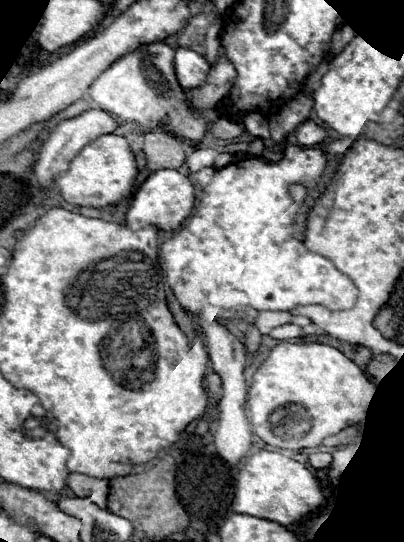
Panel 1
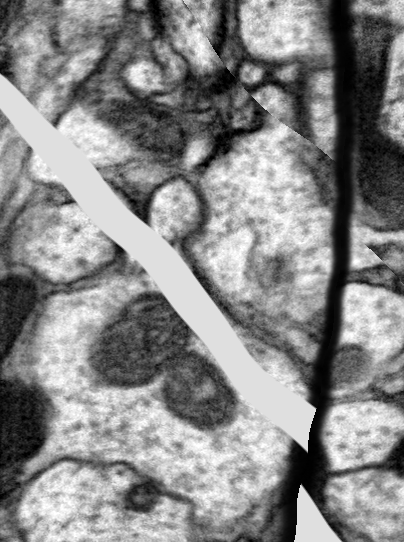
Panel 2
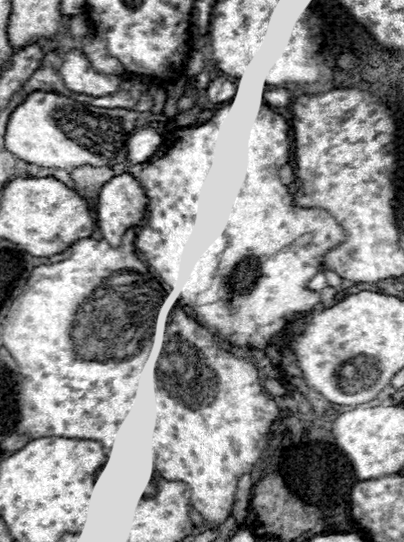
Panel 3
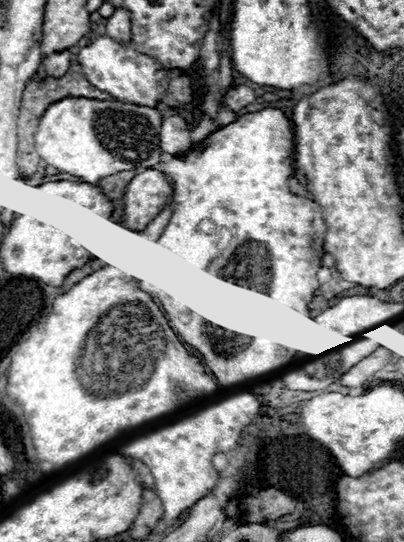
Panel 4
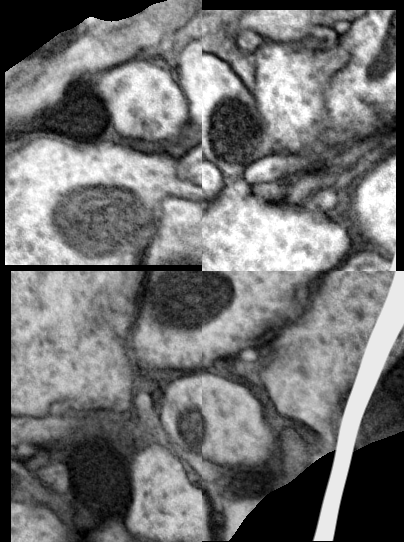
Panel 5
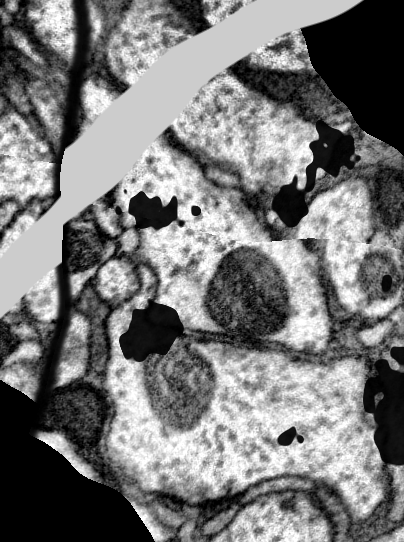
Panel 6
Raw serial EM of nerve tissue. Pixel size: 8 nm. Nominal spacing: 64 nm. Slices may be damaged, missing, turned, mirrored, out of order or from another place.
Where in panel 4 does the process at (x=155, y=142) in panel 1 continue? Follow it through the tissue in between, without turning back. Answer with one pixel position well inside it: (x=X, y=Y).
(x=114, y=187)

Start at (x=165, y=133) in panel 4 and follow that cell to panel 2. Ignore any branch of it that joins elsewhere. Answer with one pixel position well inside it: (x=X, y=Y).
(x=196, y=153)

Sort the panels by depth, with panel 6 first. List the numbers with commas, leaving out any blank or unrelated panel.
6, 5, 4, 3, 2, 1

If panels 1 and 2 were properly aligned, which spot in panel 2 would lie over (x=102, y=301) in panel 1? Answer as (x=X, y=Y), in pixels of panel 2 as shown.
(x=142, y=358)

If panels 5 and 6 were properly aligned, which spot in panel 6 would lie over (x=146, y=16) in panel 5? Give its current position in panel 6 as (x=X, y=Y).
(x=5, y=356)

